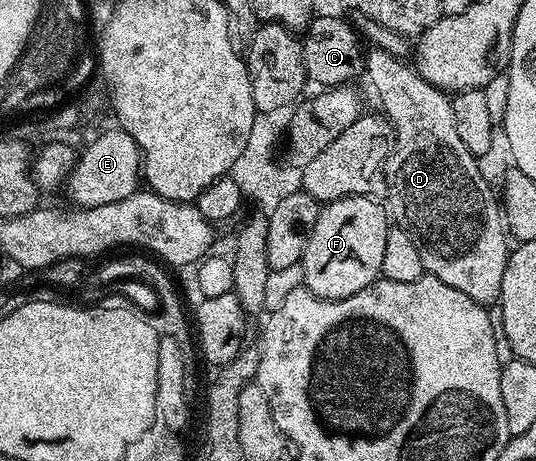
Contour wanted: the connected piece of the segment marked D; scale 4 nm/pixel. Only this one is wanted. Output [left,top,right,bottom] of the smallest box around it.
[364,47,508,306]

